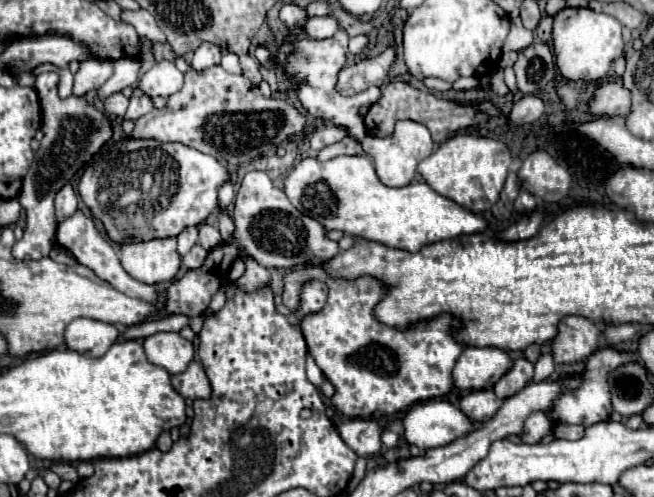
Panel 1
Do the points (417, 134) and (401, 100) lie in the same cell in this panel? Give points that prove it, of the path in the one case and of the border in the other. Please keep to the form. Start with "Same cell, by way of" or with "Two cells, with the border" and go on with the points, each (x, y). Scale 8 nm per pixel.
Two cells, with the border (367, 135), (379, 138), (390, 137), (390, 135), (393, 135), (398, 121), (410, 120), (425, 125), (430, 130), (436, 145)

